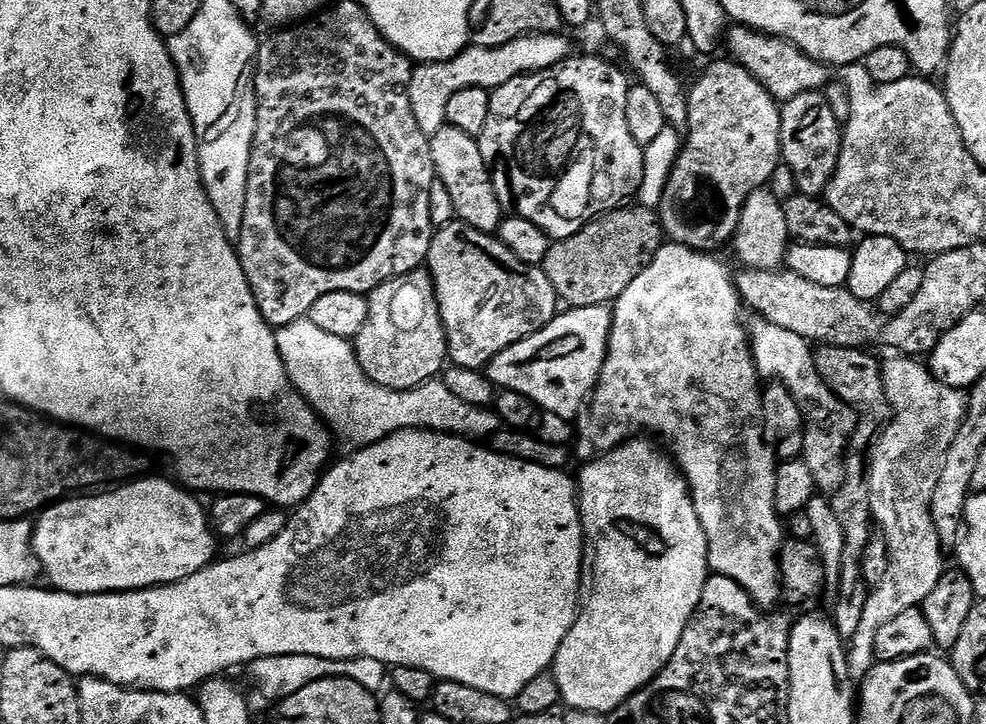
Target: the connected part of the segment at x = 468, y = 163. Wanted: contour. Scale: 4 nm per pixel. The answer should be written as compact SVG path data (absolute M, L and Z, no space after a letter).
M447 126L438 130L438 134L434 134L430 139L430 154L434 158L436 179L442 182L442 186L446 186L446 190L450 190L456 220L461 224L474 226L474 230L499 233L500 221L505 219L506 212L500 203L500 197L496 194L496 187L492 185L492 174L488 164L482 158L479 139Z

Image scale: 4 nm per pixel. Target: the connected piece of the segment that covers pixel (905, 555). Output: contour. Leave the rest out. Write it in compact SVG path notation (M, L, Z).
M885 359L882 364L884 389L888 395L889 405L894 409L894 415L880 433L870 456L872 518L888 540L890 566L886 578L882 578L882 582L878 582L869 591L866 610L862 610L862 622L858 625L858 634L854 634L846 648L848 672L856 682L863 681L874 667L878 630L882 630L882 626L886 626L890 618L898 618L898 614L906 614L906 610L911 608L920 608L926 594L930 594L930 590L934 590L934 586L938 586L938 582L944 577L946 552L938 538L938 530L934 528L930 502L934 502L934 489L938 486L942 466L946 466L946 450L950 450L950 442L954 442L954 434L958 434L966 411L966 396L961 389L952 388L949 384L937 380L919 359L896 359L900 360Z

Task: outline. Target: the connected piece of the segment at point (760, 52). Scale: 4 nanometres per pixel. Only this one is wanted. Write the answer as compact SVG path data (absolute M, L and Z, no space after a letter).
M732 26L726 32L726 48L727 44L727 55L744 67L778 102L789 100L803 92L815 92L829 83L829 65L811 60L806 53L799 52L787 40L778 40L765 32L753 32L743 26Z

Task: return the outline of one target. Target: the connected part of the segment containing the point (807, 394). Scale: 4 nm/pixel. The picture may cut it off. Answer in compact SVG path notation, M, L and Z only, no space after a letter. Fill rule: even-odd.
M759 318L747 325L748 339L752 345L752 357L757 374L768 382L784 384L800 404L804 412L803 462L810 468L811 477L820 494L837 492L846 474L845 456L848 454L848 440L856 428L856 413L832 392L832 387L818 374L814 348L809 341L798 338L774 322Z

